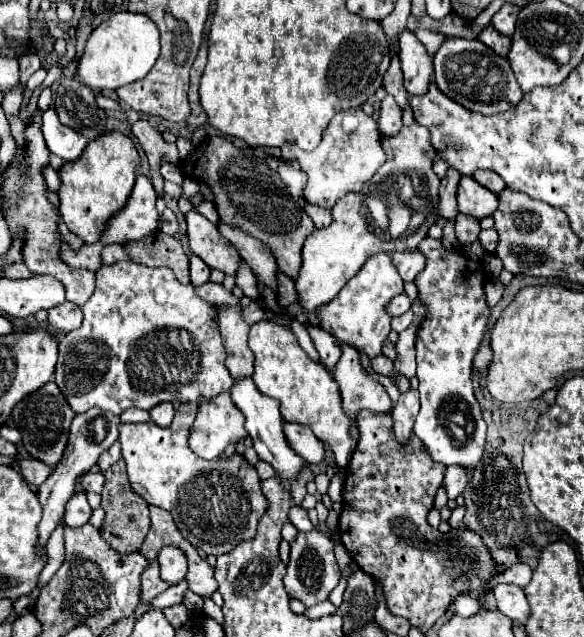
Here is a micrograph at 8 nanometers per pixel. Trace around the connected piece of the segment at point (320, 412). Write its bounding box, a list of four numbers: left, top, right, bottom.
[250,320,356,466]

